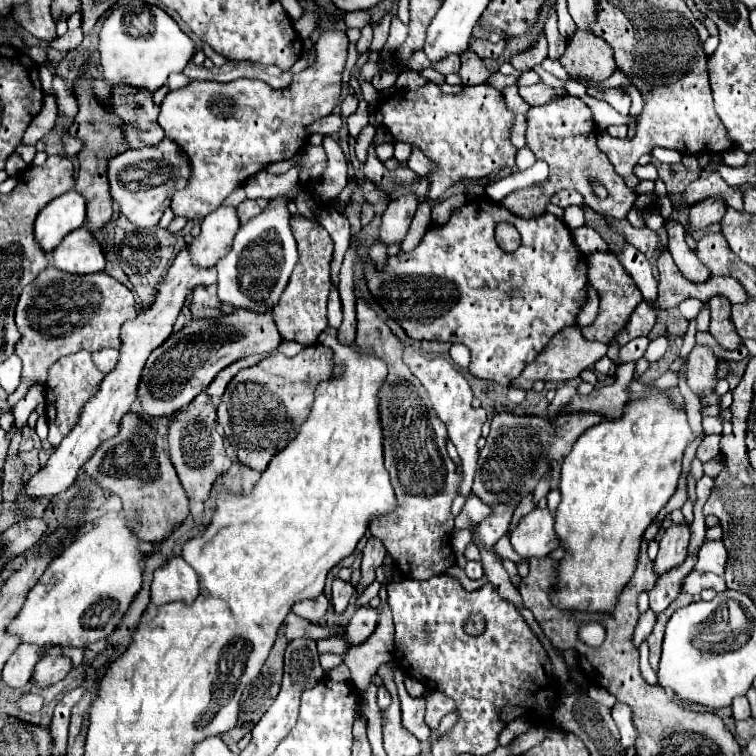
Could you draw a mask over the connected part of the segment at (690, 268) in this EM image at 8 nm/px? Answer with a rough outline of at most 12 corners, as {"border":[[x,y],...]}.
{"border":[[667,220],[669,252],[693,284],[709,280],[709,268],[685,242],[679,220]]}

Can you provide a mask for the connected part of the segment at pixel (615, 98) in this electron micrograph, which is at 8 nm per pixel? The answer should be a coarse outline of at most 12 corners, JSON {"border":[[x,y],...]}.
{"border":[[621,86],[593,88],[587,94],[629,114],[631,102]]}

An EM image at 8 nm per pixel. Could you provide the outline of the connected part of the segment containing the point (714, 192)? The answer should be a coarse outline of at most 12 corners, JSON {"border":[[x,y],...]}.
{"border":[[707,166],[685,188],[683,204],[721,198],[743,210],[739,188],[729,186]]}

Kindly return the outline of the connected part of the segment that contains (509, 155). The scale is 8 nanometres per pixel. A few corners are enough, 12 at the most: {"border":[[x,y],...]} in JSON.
{"border":[[429,82],[379,106],[395,140],[439,166],[427,198],[515,166],[493,86]]}

